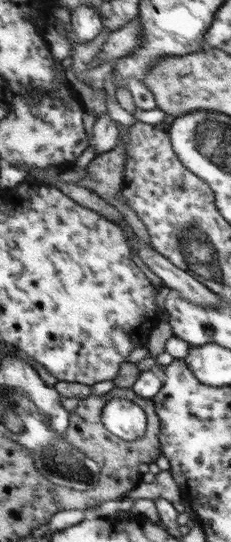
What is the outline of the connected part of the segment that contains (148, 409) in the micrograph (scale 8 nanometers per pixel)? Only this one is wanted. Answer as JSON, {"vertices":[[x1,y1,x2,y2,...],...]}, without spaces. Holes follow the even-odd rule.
{"vertices":[[115,386,104,395,91,394,79,400,77,408,73,410,71,423,64,439,88,459,91,459,100,468,100,482,91,490,93,492,93,508,100,506,106,500,121,499,123,493,137,487,141,481,141,473,137,467,141,463,155,463,162,447,160,446,160,416,151,399,139,397,132,388],[123,398,133,401,146,413,146,433,136,441,124,441,110,433,101,419,102,409,110,399]]}

